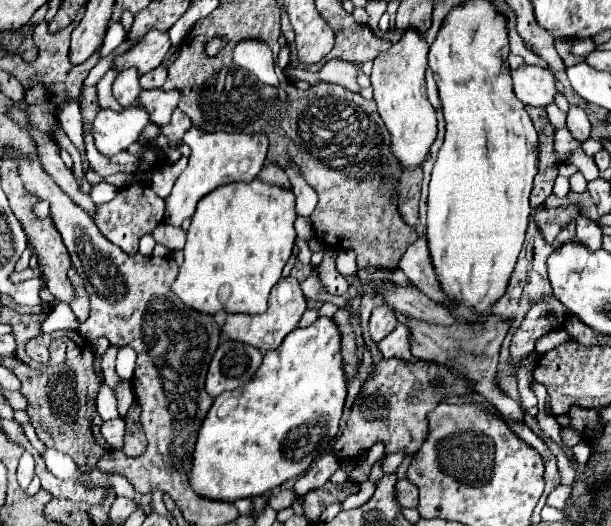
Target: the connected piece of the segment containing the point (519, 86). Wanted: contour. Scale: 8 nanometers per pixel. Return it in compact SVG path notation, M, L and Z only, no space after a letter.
M521 66L511 72L515 96L529 106L549 106L557 94L555 72L541 66Z

